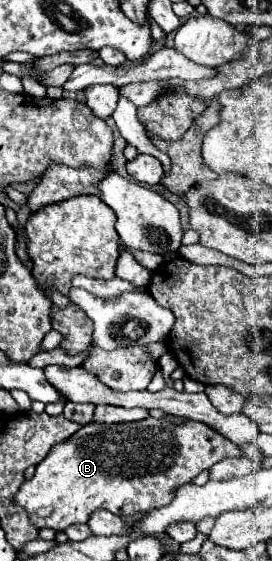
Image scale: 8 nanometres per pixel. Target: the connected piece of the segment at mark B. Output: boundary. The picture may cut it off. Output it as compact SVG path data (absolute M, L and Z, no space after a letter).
M144 418L140 422L126 424L86 424L70 442L62 442L58 448L36 466L36 476L26 480L16 494L16 502L30 514L30 522L38 528L66 530L72 524L86 524L92 512L108 510L116 516L146 514L154 508L162 508L172 502L174 492L192 482L202 470L208 470L224 458L240 458L242 450L230 440L222 438L216 430L202 422L174 424L168 418Z

